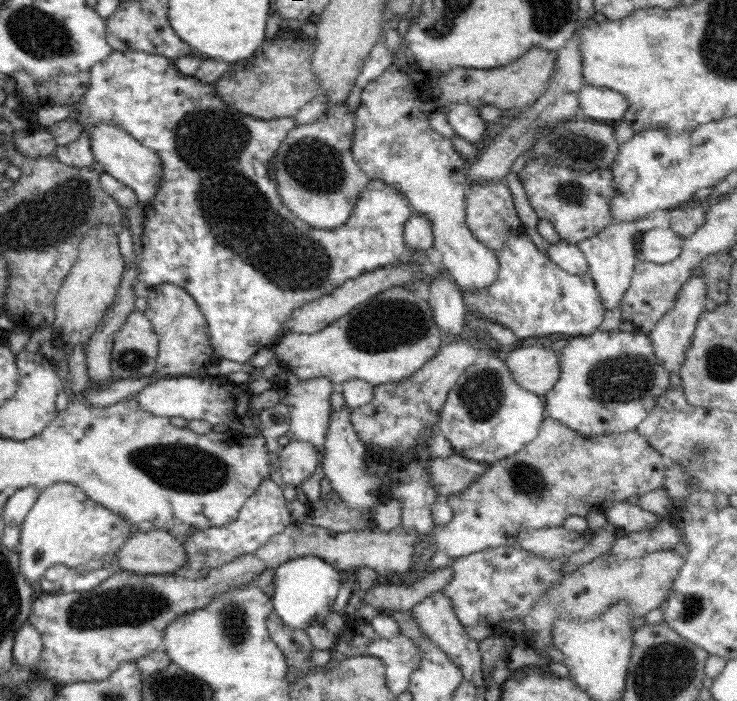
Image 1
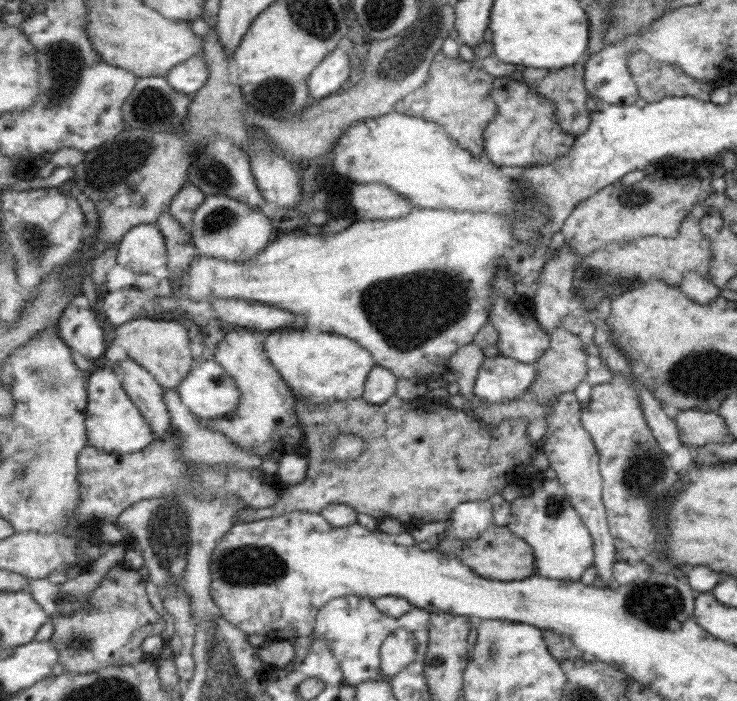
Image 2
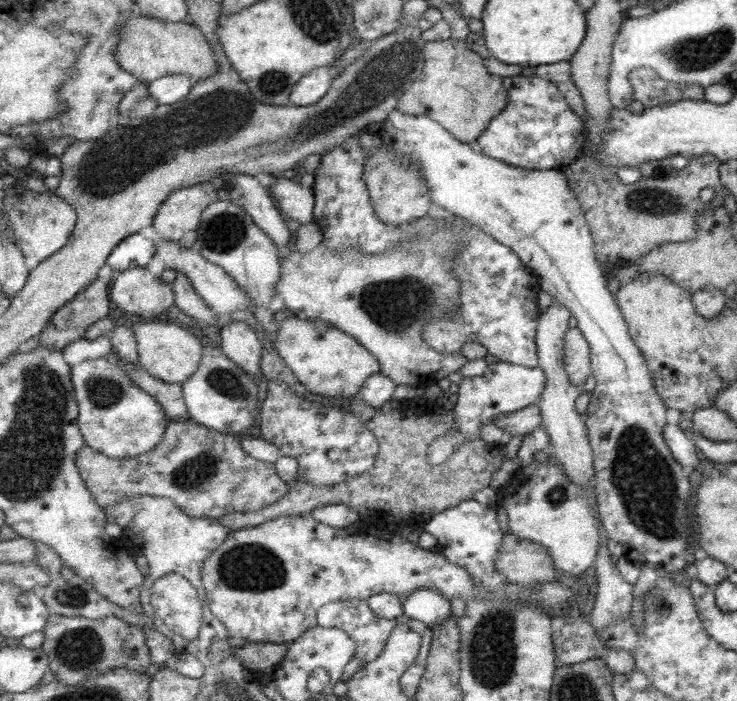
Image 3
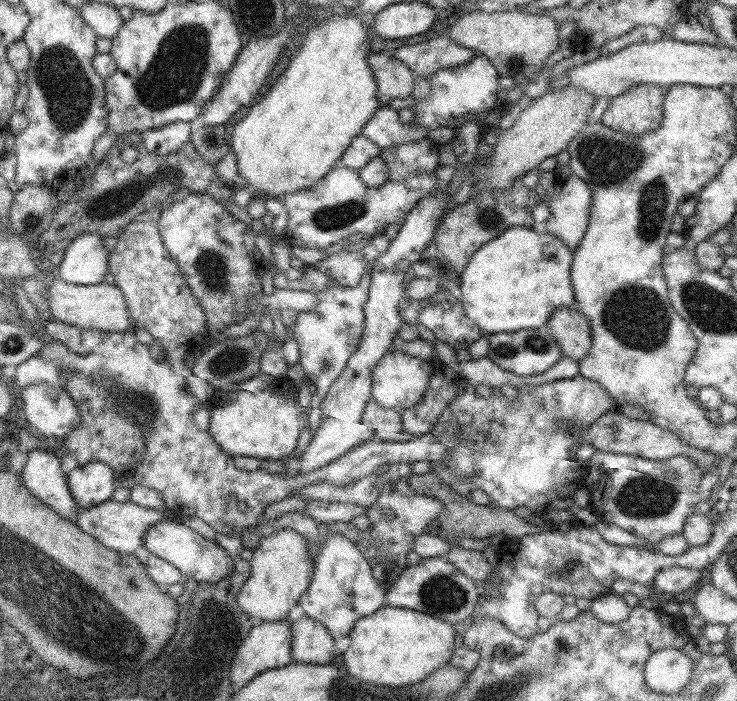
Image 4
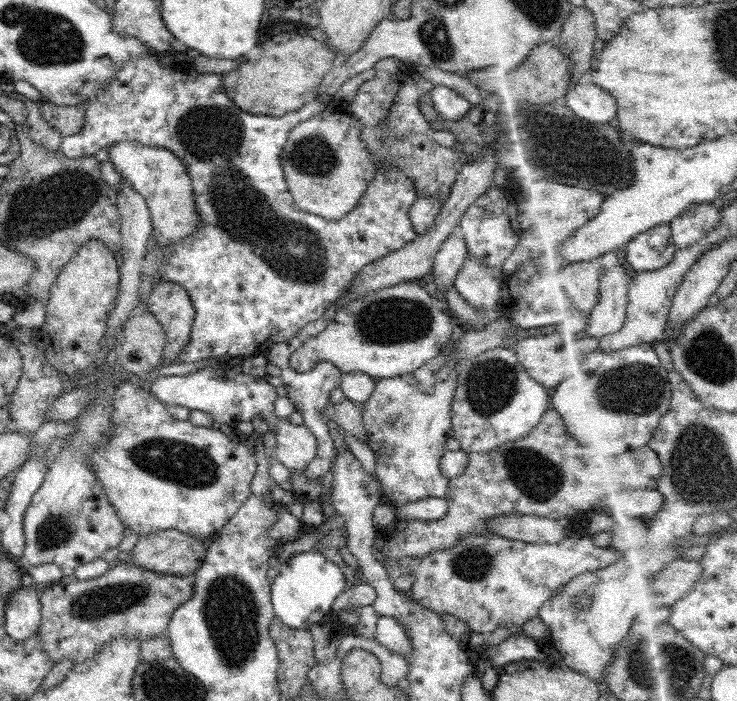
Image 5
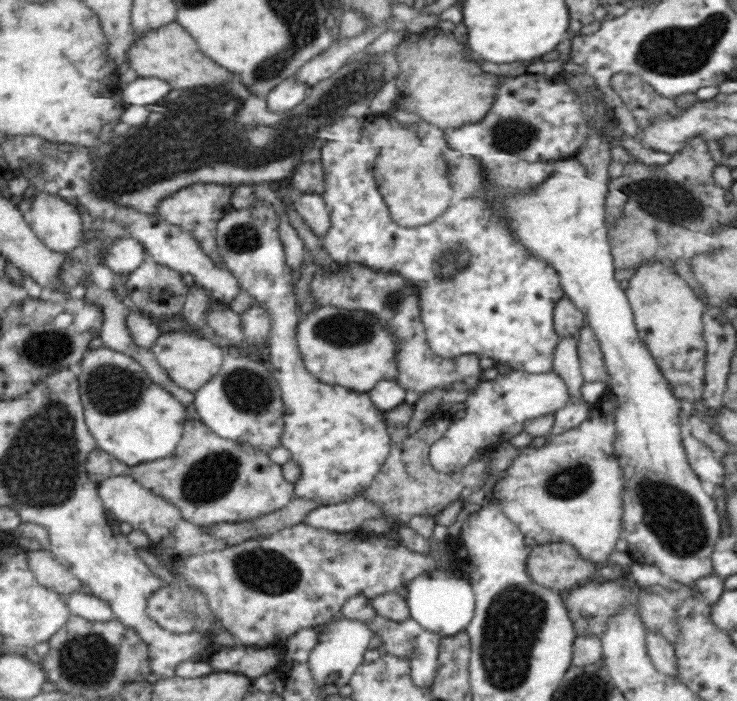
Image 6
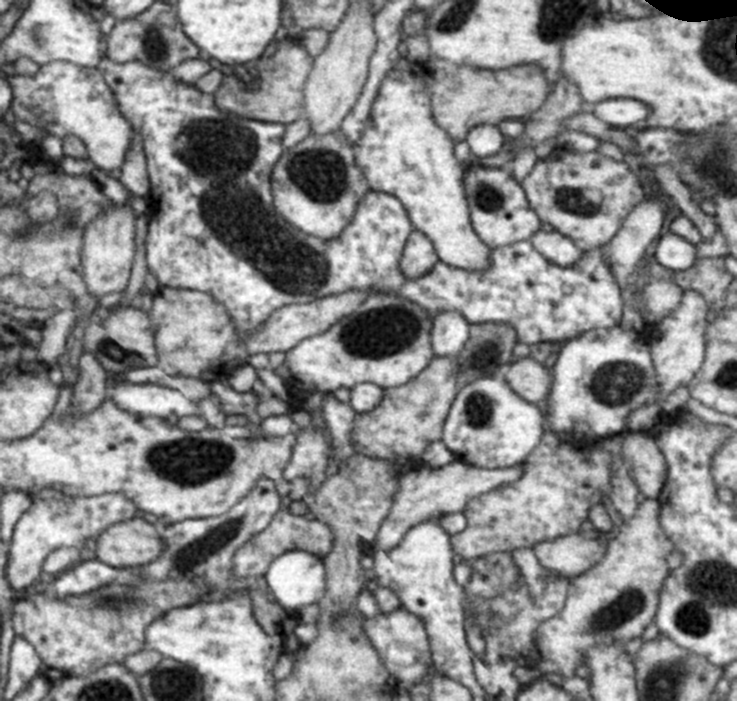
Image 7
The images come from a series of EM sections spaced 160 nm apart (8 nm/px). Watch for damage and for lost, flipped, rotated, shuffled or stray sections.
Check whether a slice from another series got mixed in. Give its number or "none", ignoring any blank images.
4

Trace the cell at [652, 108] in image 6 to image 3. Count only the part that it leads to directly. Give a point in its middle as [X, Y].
[646, 87]

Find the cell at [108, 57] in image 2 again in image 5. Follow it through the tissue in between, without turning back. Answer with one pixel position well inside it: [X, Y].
[543, 76]

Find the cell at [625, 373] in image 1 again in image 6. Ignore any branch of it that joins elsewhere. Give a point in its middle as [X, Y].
[132, 418]

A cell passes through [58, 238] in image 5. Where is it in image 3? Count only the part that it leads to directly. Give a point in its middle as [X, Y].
[628, 221]

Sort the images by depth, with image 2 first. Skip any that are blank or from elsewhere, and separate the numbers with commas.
2, 3, 6, 5, 1, 7

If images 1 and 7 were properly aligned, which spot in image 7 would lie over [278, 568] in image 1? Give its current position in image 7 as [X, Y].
[272, 562]

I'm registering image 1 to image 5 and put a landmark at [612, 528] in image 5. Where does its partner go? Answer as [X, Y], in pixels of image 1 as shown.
[611, 535]

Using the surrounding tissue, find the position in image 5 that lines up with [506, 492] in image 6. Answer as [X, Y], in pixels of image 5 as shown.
[240, 483]

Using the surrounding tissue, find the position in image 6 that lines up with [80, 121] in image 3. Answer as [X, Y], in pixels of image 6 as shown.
[91, 124]

